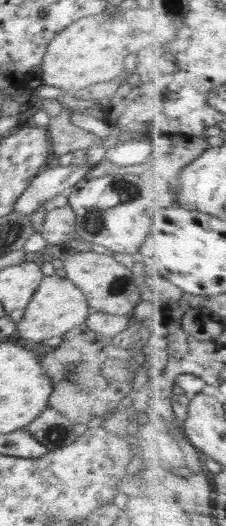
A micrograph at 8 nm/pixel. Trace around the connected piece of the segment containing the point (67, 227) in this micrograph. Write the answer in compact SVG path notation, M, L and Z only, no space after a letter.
M69 205L51 207L45 213L40 233L49 245L65 246L73 238L78 238L75 228L76 216Z

